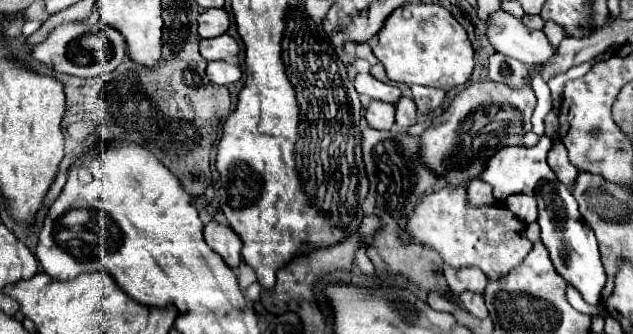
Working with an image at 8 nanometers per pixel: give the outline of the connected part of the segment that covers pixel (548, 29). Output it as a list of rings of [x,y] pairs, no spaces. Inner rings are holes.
[[[551,21],[545,22],[543,32],[546,34],[550,44],[557,49],[560,42],[566,37],[565,31],[556,23]]]

